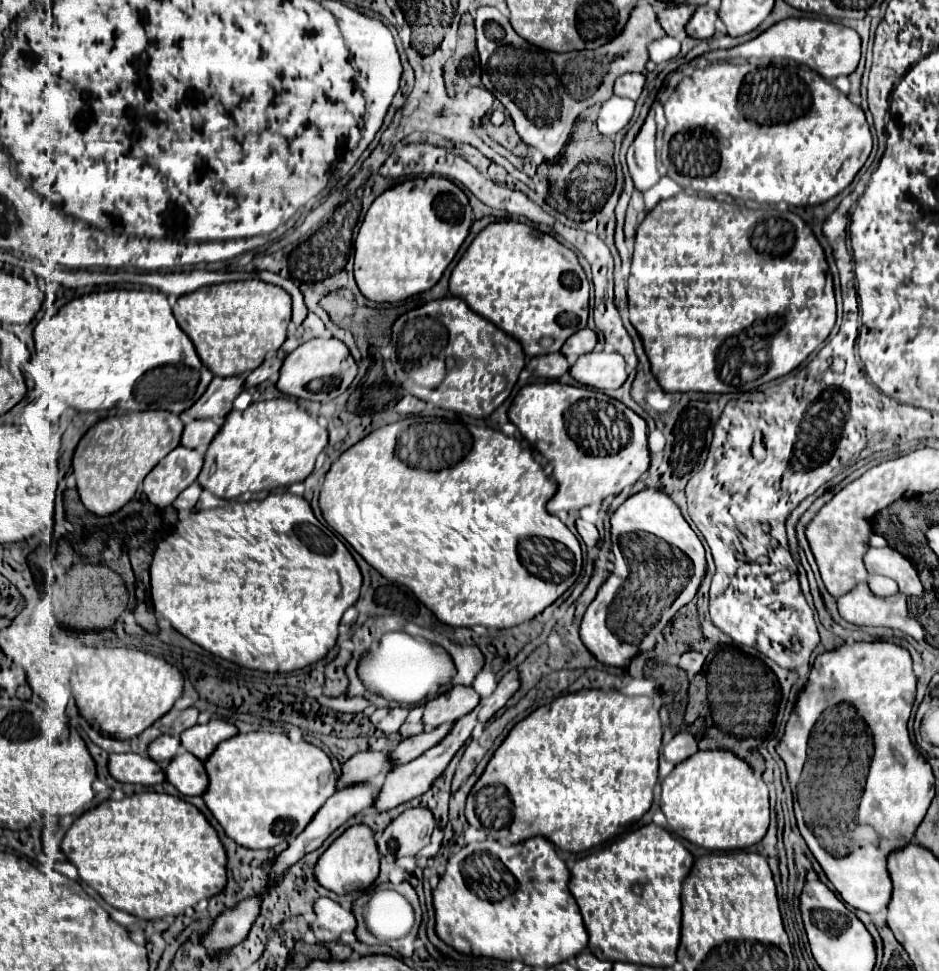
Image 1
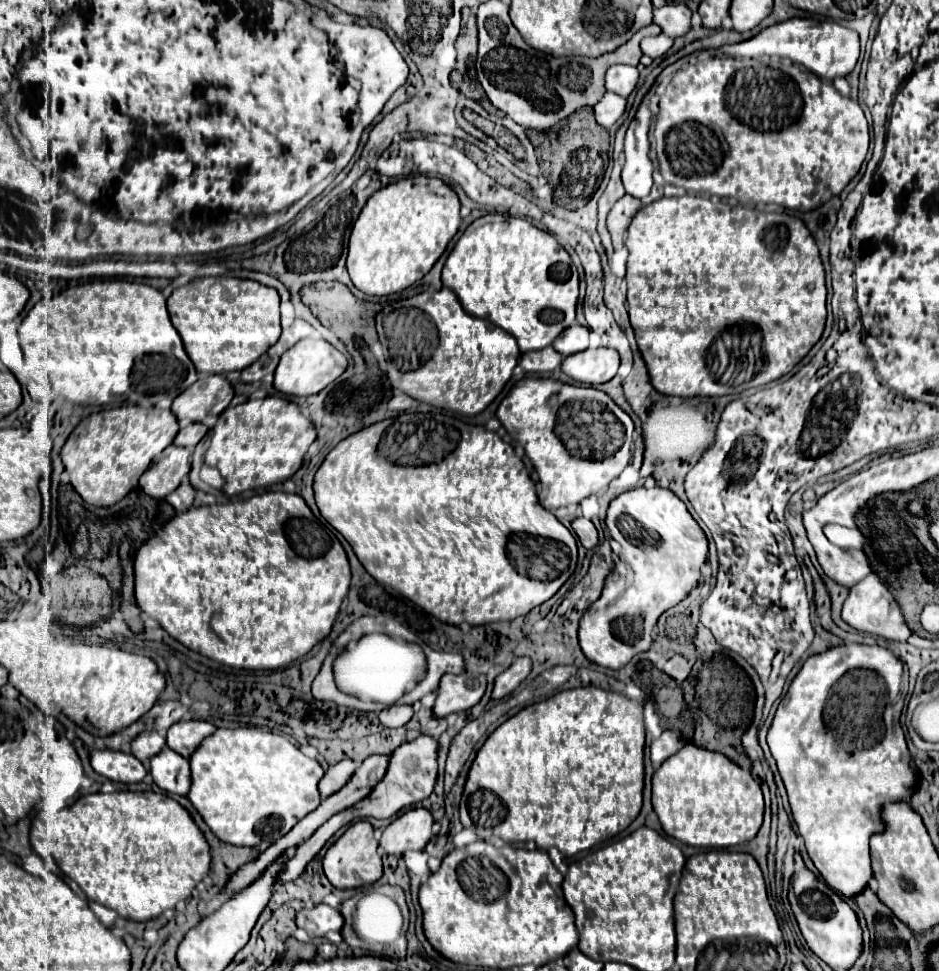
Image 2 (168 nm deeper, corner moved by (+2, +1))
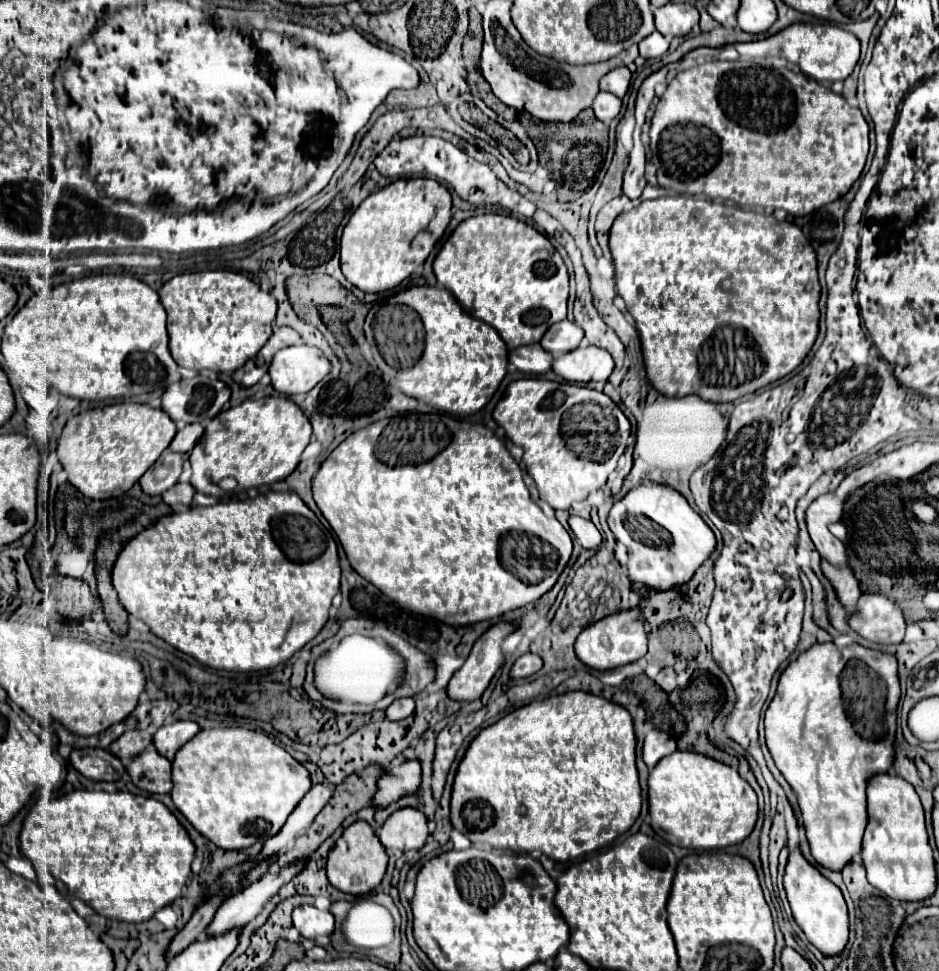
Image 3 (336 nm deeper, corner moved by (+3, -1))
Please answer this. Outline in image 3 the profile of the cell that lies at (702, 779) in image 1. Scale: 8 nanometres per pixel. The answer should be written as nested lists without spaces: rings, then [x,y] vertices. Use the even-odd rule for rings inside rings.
[[[674,752],[662,758],[648,778],[652,828],[670,844],[690,850],[720,850],[740,844],[758,820],[758,798],[738,770],[696,754]]]

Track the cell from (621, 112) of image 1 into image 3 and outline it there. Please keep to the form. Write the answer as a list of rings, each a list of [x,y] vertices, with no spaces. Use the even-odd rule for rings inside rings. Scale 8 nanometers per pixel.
[[[600,92],[600,94],[596,96],[592,108],[594,108],[594,114],[596,114],[596,118],[598,118],[600,122],[610,124],[610,122],[618,116],[618,112],[620,112],[620,108],[622,108],[622,102],[620,102],[618,96],[614,96],[614,94],[610,94],[610,92]]]

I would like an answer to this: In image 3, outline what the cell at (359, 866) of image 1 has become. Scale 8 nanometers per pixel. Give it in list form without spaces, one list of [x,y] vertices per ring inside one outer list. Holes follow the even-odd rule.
[[[358,820],[352,826],[348,826],[342,832],[342,836],[336,840],[334,848],[328,854],[326,872],[328,872],[328,880],[334,888],[338,888],[340,892],[346,892],[346,894],[362,896],[362,894],[372,892],[382,882],[386,864],[388,864],[388,856],[386,856],[384,846],[380,844],[378,836],[374,834],[374,830],[370,828],[368,822]]]

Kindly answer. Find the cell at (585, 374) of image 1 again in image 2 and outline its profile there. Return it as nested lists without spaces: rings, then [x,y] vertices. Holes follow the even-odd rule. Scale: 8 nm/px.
[[[587,348],[563,360],[561,370],[581,384],[603,384],[617,374],[619,354],[611,348]]]

